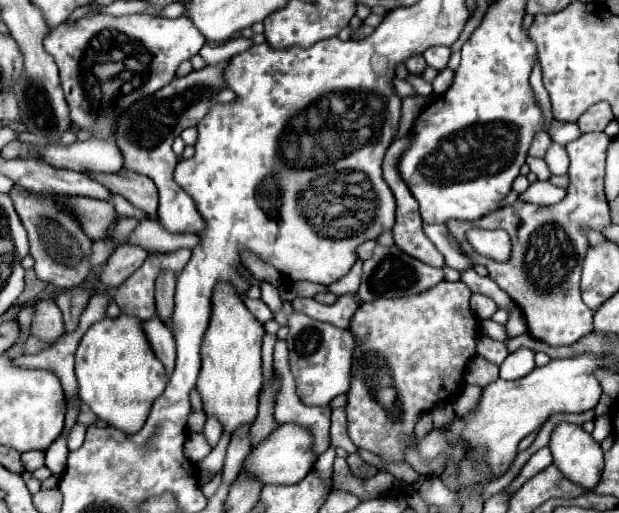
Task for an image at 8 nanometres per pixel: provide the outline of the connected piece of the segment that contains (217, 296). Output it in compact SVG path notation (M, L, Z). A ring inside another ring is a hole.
M222 283L214 291L212 317L202 343L202 371L196 389L204 403L204 413L216 417L222 431L230 435L242 427L252 425L258 413L258 395L262 389L262 323L246 309L234 287Z

